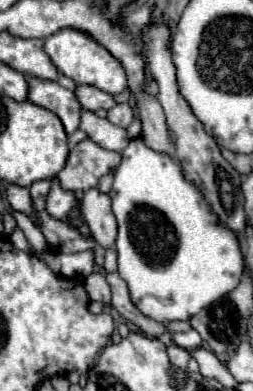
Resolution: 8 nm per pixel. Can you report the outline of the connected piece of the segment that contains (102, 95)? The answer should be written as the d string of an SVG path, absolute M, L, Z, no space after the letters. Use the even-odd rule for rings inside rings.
M77 84L77 88L75 88L75 96L77 96L81 108L91 110L91 112L95 112L95 110L99 110L99 108L109 110L109 108L115 106L113 96L107 94L107 92L103 92L103 90L99 90L99 88L95 88L95 86Z

